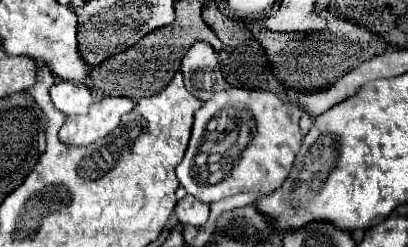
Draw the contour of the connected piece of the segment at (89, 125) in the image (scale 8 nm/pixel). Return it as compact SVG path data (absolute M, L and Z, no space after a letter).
M103 96L89 106L89 114L67 118L59 130L59 140L67 146L91 144L113 132L119 126L121 116L133 110L133 106L135 102L131 98Z

